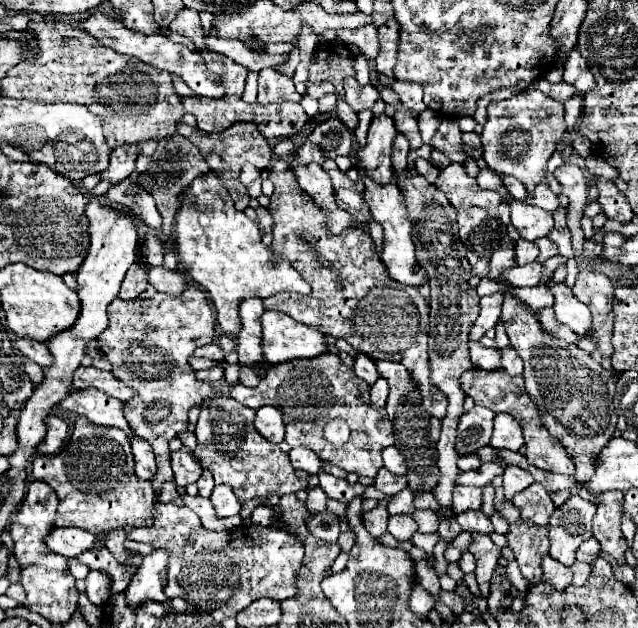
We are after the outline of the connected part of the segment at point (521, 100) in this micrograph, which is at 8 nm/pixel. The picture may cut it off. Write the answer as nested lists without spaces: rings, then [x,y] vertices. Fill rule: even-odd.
[[[540,90],[520,92],[508,100],[492,102],[488,106],[488,122],[482,132],[486,164],[498,174],[518,178],[526,190],[532,192],[534,186],[546,176],[546,162],[562,142],[566,132],[564,114],[564,106]]]

